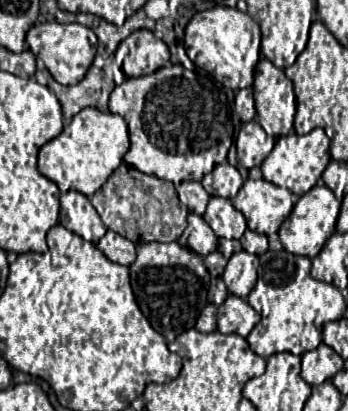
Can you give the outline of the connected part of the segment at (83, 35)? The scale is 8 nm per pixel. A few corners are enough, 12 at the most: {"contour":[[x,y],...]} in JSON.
{"contour":[[36,23],[30,51],[62,85],[84,79],[96,47],[78,23]]}

